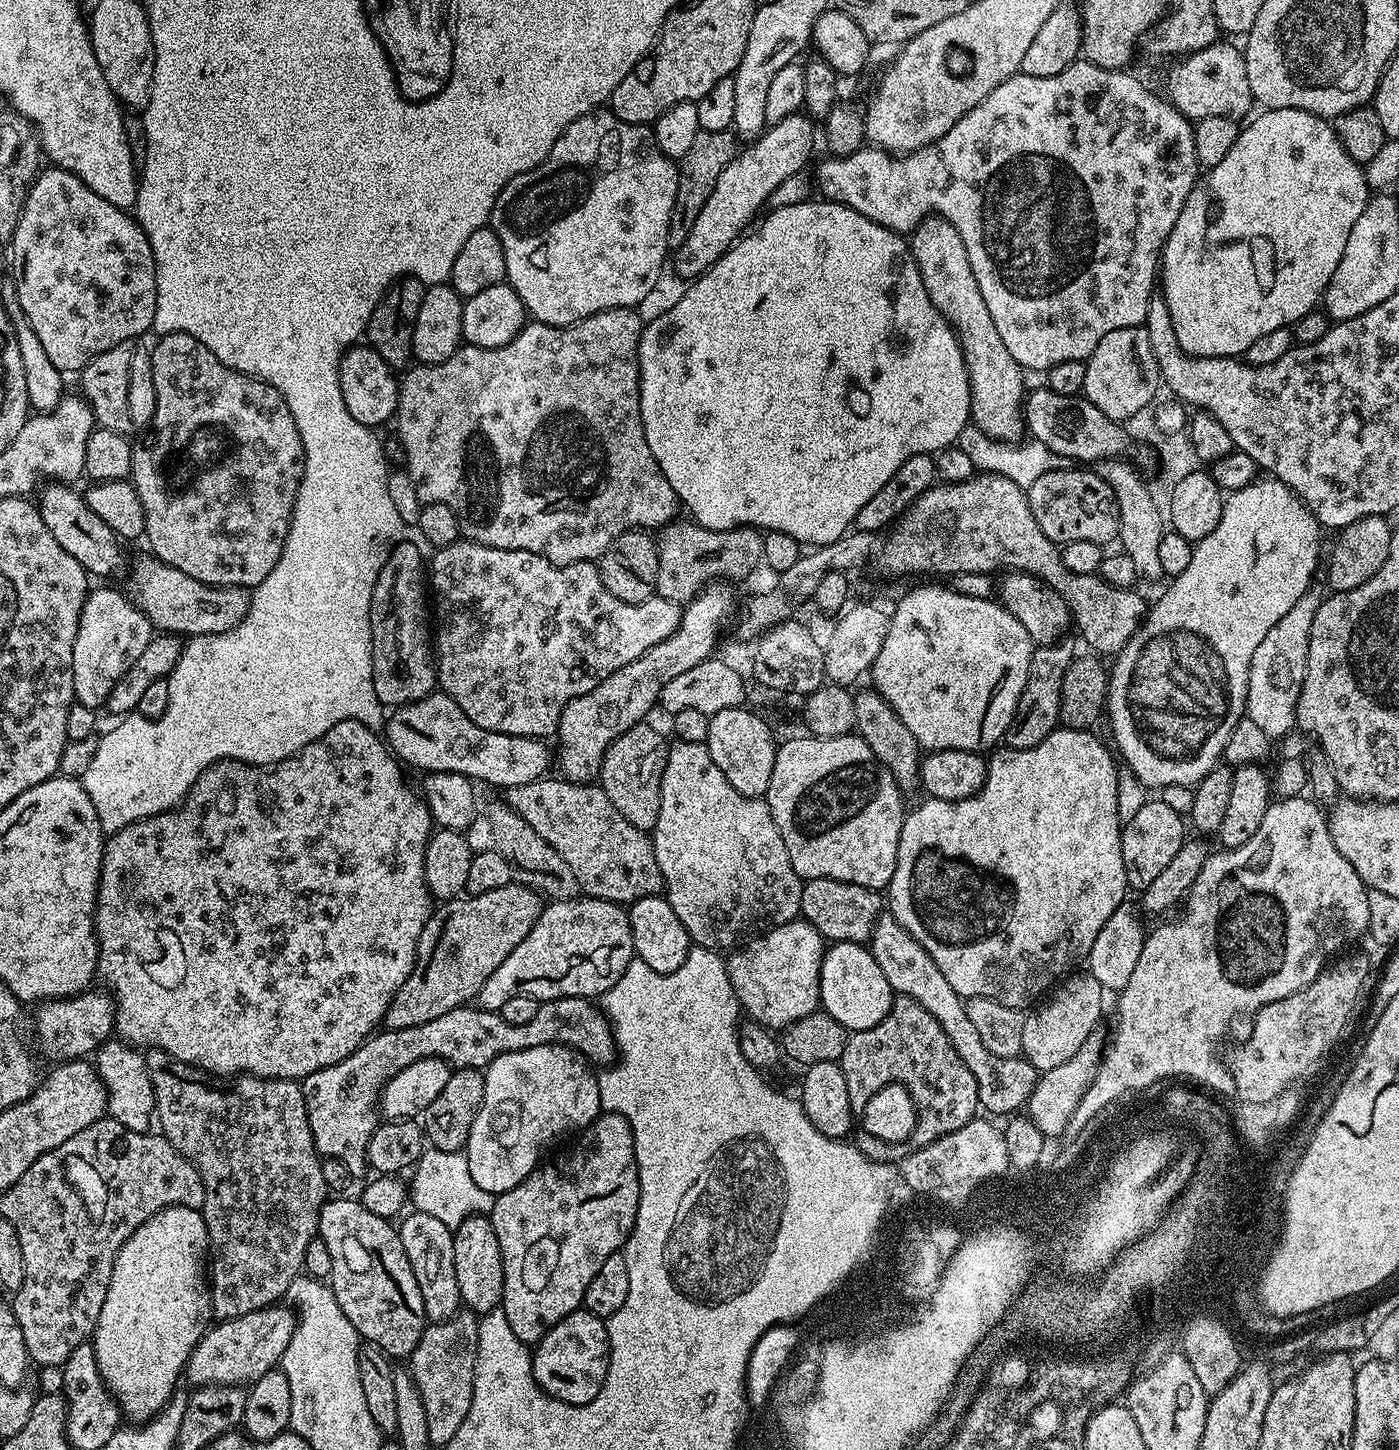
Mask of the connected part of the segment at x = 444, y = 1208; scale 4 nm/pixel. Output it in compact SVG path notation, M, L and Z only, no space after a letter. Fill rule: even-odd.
M434 1147L425 1149L416 1162L408 1194L413 1209L431 1214L448 1228L456 1229L468 1217L491 1213L495 1196L482 1187L470 1175L467 1153L438 1151Z

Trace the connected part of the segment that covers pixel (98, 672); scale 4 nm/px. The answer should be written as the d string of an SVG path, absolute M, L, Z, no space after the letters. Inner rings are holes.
M93 587L82 606L78 634L74 638L74 694L75 703L87 708L103 709L110 690L134 666L135 660L146 650L154 629L123 591Z

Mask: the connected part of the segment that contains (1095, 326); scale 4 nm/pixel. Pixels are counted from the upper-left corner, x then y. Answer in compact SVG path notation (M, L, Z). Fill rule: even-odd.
M1080 58L1077 59L1076 63L1066 66L1066 70L1062 70L1058 74L1050 74L1049 76L1017 74L1011 76L1009 80L1002 82L1002 86L990 90L990 94L986 94L986 98L982 98L982 102L978 102L978 106L974 106L974 110L970 110L962 118L958 118L958 122L954 122L954 126L950 126L950 130L946 130L946 134L942 134L942 138L922 146L917 152L893 154L885 152L883 148L865 146L859 148L852 156L829 155L827 157L828 160L822 161L817 168L814 168L814 180L818 185L819 195L825 200L832 201L833 204L841 204L850 210L858 210L858 214L878 222L878 226L886 226L890 230L901 234L910 234L930 215L935 214L946 218L950 222L950 226L954 226L954 230L958 230L958 234L962 234L962 243L966 245L966 254L970 254L970 266L974 266L974 278L978 278L978 286L982 290L982 298L986 301L986 307L990 309L990 318L994 318L994 326L998 329L998 335L1002 337L1006 350L1010 350L1010 355L1014 357L1014 362L1018 362L1020 367L1025 370L1031 370L1031 368L1047 370L1058 366L1058 362L1087 361L1088 356L1094 354L1098 342L1102 342L1102 338L1106 338L1106 334L1110 334L1114 330L1138 328L1143 325L1146 318L1146 309L1150 306L1152 297L1158 288L1158 269L1160 267L1160 258L1164 251L1164 243L1170 238L1170 230L1174 230L1174 222L1178 222L1178 214L1182 214L1182 206L1186 206L1186 198L1190 198L1190 190L1195 186L1198 173L1201 171L1198 158L1194 154L1193 121L1189 120L1187 116L1183 116L1177 108L1168 103L1167 99L1160 97L1159 100L1138 77L1131 76L1130 73L1131 71L1128 70L1099 68L1091 64L1089 60Z

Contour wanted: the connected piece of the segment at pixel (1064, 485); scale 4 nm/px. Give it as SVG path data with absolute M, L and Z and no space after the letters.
M1065 466L1056 472L1042 474L1042 478L1035 480L1026 490L1030 510L1034 510L1034 519L1038 526L1042 526L1042 534L1046 534L1046 538L1050 538L1057 546L1066 542L1094 542L1101 546L1107 545L1107 540L1117 539L1120 526L1114 494L1110 486L1106 486L1106 482L1102 482L1102 478L1096 475L1095 471L1079 472L1076 468L1079 467Z

